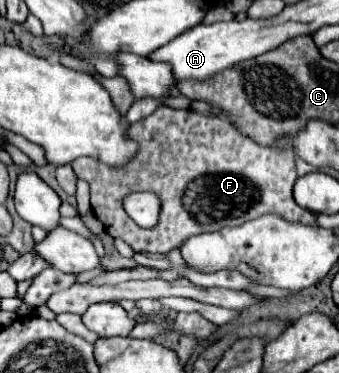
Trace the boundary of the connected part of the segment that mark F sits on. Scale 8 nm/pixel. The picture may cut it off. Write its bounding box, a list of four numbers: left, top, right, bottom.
[70,108,318,254]

